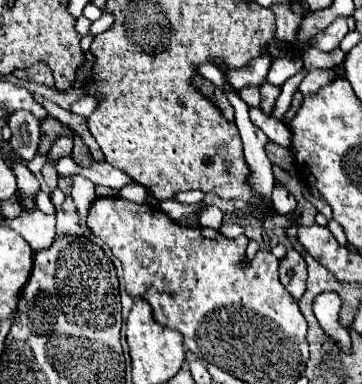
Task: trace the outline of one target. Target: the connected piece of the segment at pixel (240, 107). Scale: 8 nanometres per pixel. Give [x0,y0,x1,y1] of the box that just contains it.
[227,93,275,217]

